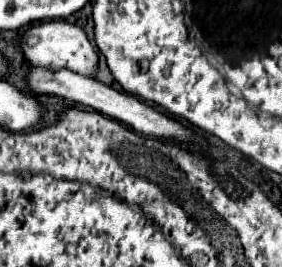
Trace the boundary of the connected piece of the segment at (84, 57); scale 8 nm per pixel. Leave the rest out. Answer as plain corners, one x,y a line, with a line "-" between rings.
44,21
44,23
32,25
26,31
26,43
22,43
22,37
18,37
16,43
20,45
28,63
34,67
66,67
66,69
82,73
86,77
94,77
94,73
96,73
98,55
96,55
92,43
88,41
82,27
72,25
68,21

